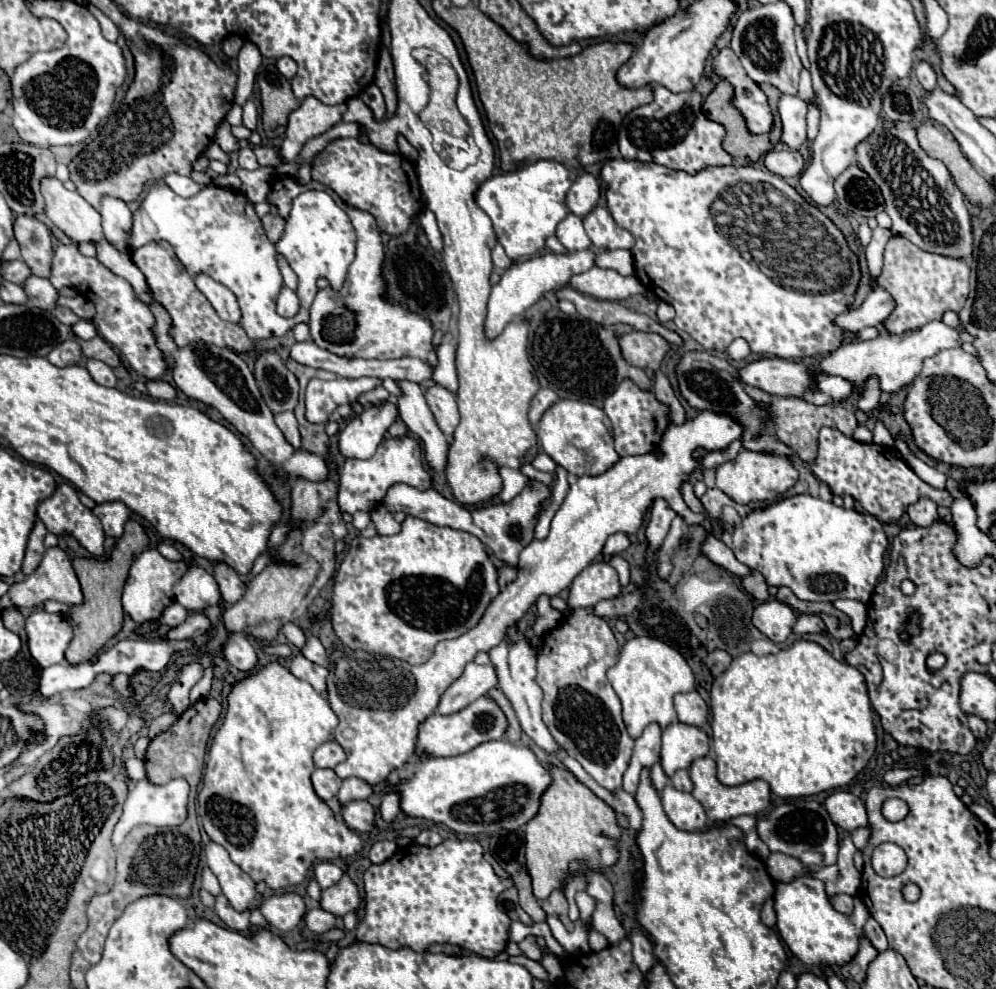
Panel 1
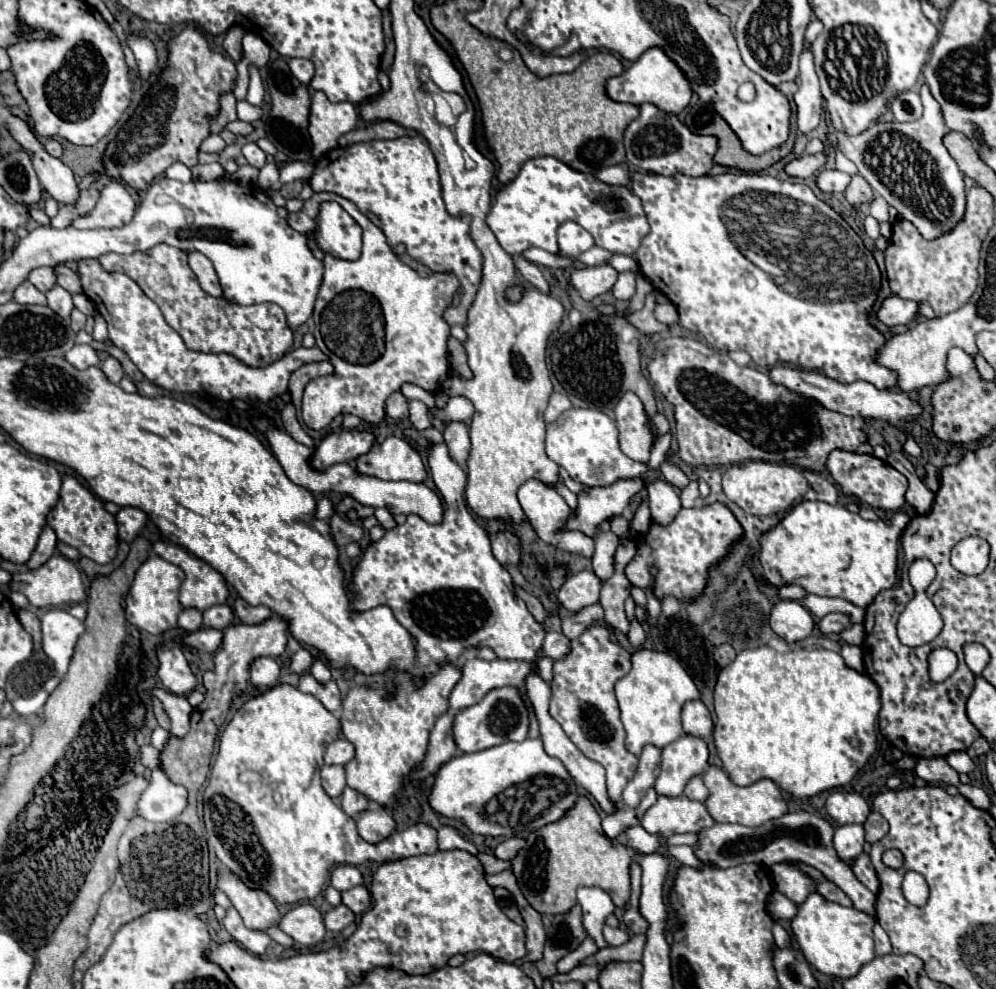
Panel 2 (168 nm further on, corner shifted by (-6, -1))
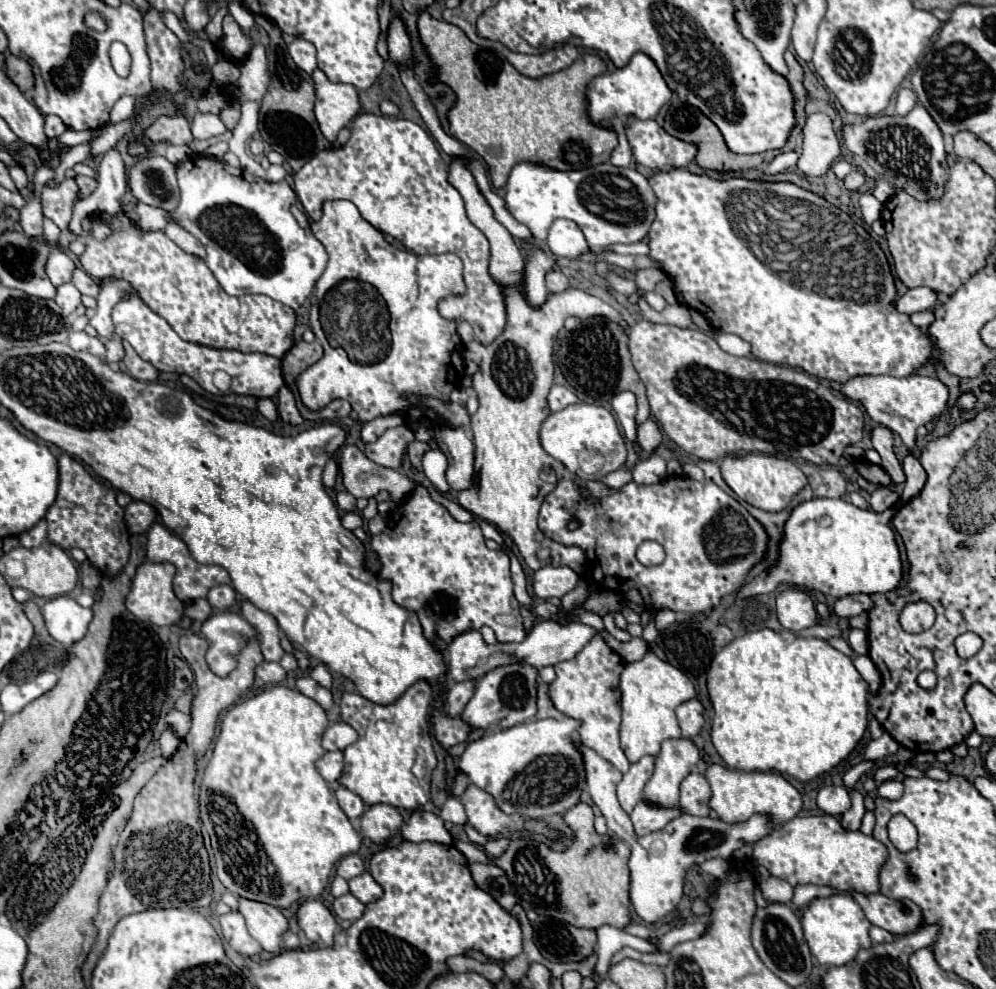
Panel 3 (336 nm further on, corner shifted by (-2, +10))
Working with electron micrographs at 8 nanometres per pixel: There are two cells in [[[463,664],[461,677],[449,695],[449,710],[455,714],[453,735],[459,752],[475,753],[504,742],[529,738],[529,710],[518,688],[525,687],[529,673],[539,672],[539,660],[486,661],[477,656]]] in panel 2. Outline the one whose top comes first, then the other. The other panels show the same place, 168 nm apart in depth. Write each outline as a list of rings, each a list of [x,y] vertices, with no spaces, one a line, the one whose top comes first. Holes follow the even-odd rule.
[[[474,657],[468,659],[461,665],[461,677],[449,695],[449,710],[455,713],[480,702],[486,693],[498,687],[514,686],[516,688],[525,687],[527,676],[532,672],[539,672],[539,660],[526,662],[515,659],[500,659],[486,661],[485,659]]]
[[[514,686],[498,687],[486,693],[480,702],[455,712],[453,735],[459,752],[475,753],[508,741],[525,741],[529,738],[529,710]]]

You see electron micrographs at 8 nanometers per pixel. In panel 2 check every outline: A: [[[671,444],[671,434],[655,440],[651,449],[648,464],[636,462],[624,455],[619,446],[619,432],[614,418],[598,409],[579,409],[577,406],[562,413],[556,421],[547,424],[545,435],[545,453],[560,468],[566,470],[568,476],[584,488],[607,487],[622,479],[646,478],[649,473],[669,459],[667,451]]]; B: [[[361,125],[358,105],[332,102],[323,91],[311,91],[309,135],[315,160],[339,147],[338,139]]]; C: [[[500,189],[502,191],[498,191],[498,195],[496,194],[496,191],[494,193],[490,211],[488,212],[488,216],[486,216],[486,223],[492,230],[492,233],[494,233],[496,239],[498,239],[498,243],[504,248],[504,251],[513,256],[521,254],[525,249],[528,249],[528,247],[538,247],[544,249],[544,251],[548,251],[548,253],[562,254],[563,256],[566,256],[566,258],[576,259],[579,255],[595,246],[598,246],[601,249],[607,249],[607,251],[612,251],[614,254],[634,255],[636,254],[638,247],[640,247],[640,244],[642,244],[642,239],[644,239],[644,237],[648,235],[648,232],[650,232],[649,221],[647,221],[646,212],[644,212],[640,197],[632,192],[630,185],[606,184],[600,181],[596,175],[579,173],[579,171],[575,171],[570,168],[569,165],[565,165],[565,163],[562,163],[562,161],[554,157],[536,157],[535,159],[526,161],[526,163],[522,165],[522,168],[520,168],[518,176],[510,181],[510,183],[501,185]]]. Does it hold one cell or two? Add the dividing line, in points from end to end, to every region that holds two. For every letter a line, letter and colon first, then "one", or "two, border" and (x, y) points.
A: one
B: one
C: two, border (595, 245), (590, 235), (577, 222), (566, 220), (556, 231), (556, 246), (559, 253)

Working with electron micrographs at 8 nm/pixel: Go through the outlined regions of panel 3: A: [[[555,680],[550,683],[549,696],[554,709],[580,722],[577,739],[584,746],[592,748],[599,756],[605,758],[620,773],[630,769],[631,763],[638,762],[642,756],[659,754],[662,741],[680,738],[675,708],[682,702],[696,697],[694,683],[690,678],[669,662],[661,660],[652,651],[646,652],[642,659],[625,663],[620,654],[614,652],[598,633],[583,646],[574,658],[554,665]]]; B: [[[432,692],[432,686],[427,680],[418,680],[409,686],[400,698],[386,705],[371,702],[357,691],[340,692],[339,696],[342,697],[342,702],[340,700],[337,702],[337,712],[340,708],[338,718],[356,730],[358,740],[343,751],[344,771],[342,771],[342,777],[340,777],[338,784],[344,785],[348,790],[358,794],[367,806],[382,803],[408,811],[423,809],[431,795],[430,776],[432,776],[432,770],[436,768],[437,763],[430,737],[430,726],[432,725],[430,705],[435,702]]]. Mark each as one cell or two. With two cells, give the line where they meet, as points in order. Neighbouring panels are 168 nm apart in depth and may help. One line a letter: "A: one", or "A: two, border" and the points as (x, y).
A: two, border (625, 663), (618, 674), (615, 688), (618, 692), (620, 713), (620, 747), (631, 762)
B: one

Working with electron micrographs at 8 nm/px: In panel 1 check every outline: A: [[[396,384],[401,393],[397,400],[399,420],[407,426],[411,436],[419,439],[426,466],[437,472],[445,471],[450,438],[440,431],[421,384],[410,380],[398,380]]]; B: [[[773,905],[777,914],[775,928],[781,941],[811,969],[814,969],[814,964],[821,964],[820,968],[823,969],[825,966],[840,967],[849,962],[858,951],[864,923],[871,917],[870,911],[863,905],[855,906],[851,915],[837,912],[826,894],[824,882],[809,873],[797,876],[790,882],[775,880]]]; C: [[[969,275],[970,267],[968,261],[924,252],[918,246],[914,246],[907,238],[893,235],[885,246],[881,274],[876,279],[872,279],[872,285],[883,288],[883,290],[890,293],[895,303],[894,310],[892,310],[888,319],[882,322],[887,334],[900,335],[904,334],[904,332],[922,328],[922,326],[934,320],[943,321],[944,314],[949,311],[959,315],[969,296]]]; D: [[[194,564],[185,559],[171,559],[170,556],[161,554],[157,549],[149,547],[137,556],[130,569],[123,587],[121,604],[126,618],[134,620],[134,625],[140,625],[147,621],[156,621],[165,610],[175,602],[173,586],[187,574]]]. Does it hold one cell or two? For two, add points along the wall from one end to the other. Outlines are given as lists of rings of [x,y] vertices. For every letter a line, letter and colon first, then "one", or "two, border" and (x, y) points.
A: one
B: one
C: one
D: one

